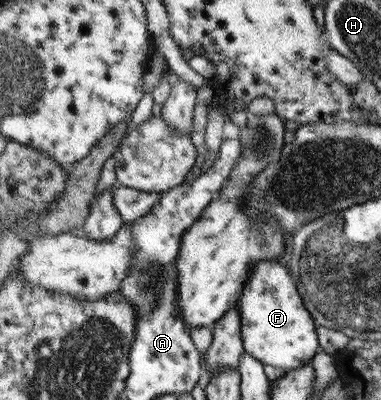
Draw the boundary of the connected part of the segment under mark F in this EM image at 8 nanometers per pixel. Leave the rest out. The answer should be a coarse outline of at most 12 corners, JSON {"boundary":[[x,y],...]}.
{"boundary":[[259,260],[236,304],[244,351],[285,372],[317,351],[283,263]]}

